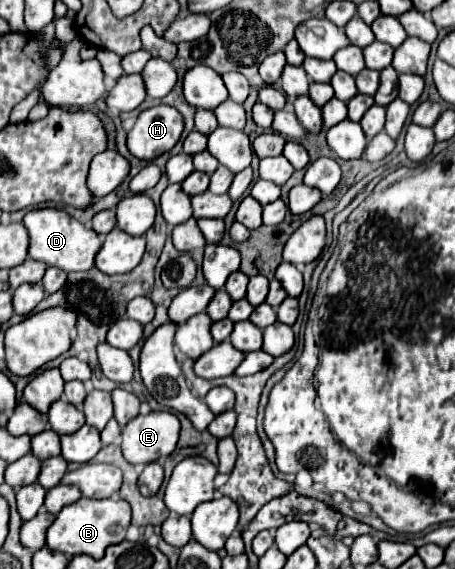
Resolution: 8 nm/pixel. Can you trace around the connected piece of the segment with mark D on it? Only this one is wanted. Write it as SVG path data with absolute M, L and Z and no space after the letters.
M57 208L31 210L27 212L23 224L31 236L29 256L33 260L39 260L47 266L55 266L63 272L85 272L93 268L95 254L101 250L101 238L93 230L85 228L81 222L71 218L67 212Z

